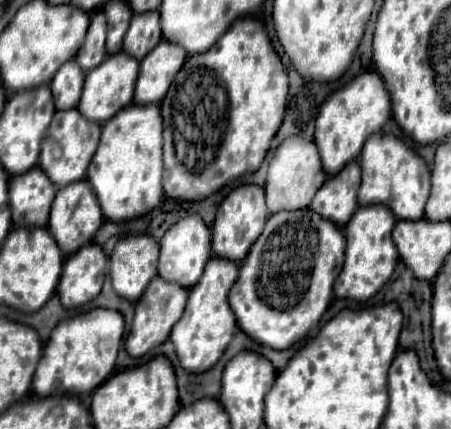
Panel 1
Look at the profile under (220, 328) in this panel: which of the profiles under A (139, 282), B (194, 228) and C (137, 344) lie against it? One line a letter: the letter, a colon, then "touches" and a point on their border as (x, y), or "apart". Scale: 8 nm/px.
A: apart
B: touches (201, 274)
C: touches (181, 316)

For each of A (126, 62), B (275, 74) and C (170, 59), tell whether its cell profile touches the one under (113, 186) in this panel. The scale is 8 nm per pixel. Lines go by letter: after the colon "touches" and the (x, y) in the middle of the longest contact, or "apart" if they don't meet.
A: touches (115, 113)
B: touches (161, 151)
C: touches (146, 104)

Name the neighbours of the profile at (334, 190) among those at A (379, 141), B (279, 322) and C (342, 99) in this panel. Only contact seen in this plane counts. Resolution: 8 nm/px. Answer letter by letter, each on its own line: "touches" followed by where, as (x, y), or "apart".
A: touches (359, 181)
B: touches (325, 218)
C: touches (342, 167)

